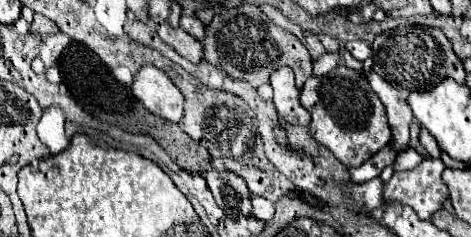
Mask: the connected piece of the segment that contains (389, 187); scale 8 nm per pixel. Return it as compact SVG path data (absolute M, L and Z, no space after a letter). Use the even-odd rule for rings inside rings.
M423 159L417 167L407 169L407 171L397 171L389 183L385 183L385 197L389 199L397 199L409 207L413 207L413 211L421 217L421 219L431 219L431 215L443 207L443 201L449 197L447 195L447 187L441 179L445 165L441 159Z

